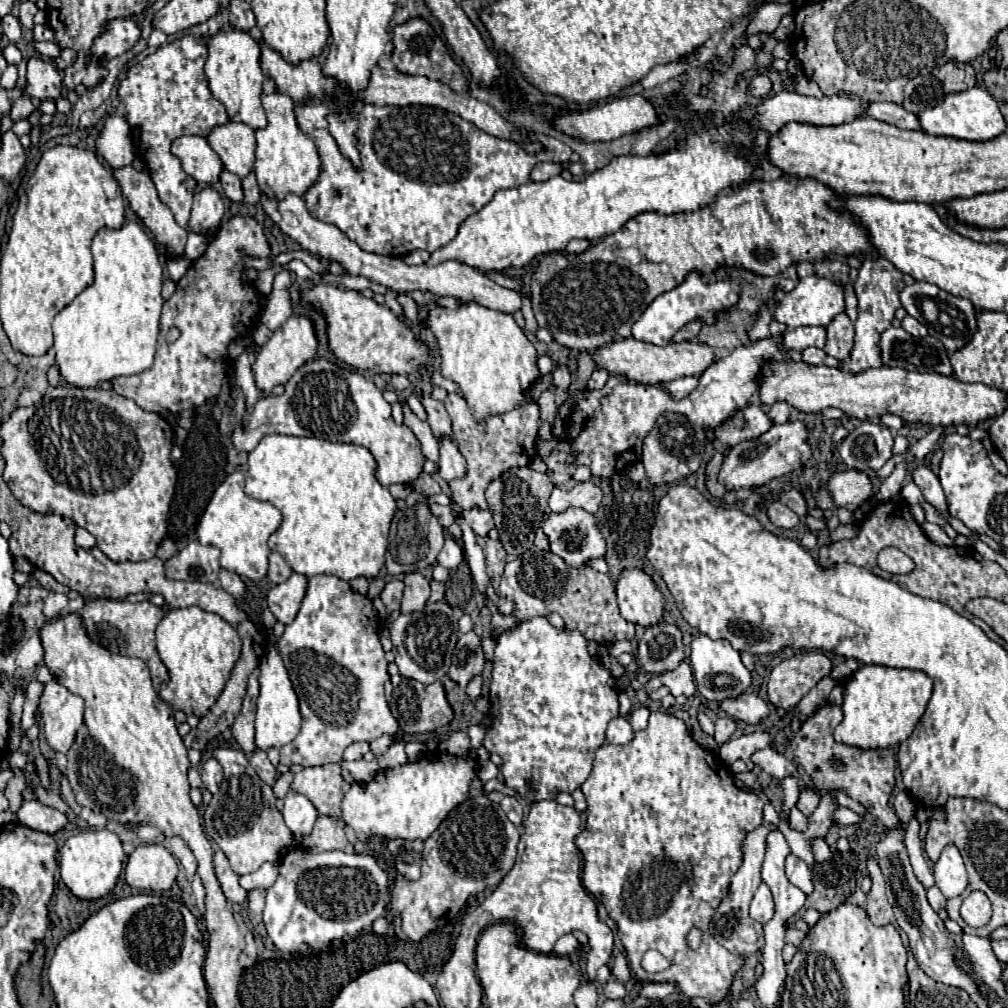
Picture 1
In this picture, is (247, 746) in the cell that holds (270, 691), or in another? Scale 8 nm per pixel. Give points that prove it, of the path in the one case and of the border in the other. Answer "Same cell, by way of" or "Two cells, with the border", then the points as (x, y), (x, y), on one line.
Two cells, with the border (256, 748), (254, 739), (254, 725), (256, 720), (257, 700), (260, 692), (259, 667)

